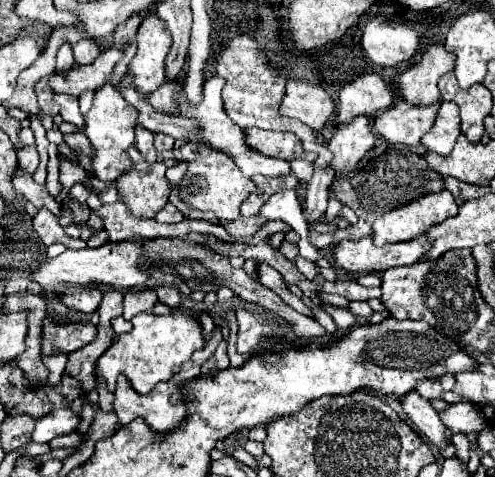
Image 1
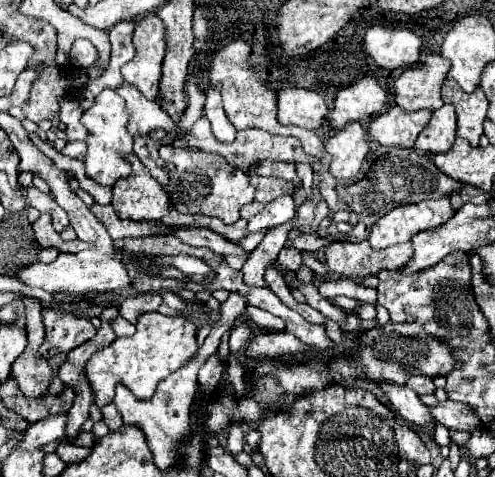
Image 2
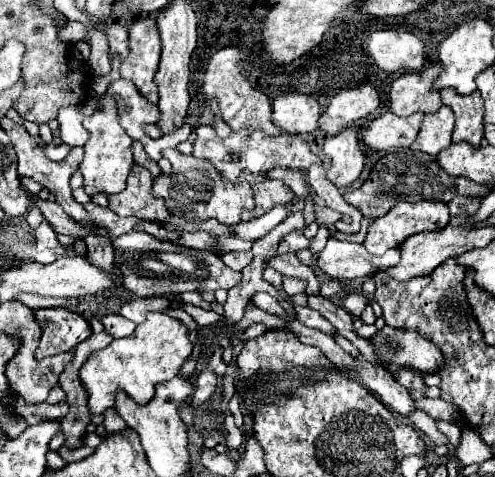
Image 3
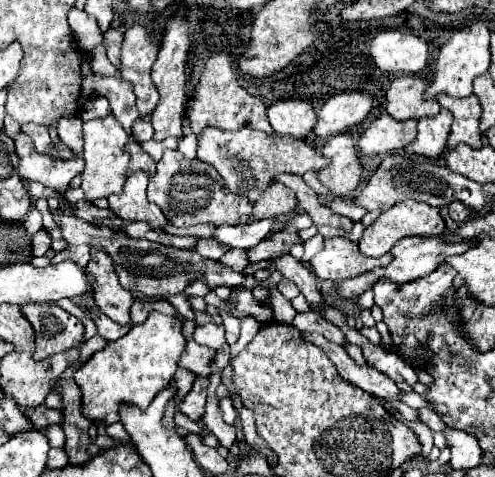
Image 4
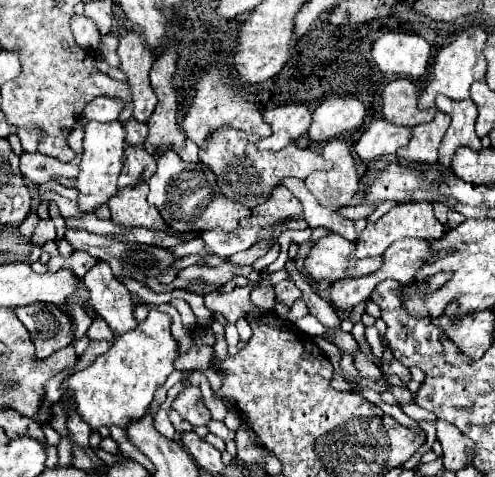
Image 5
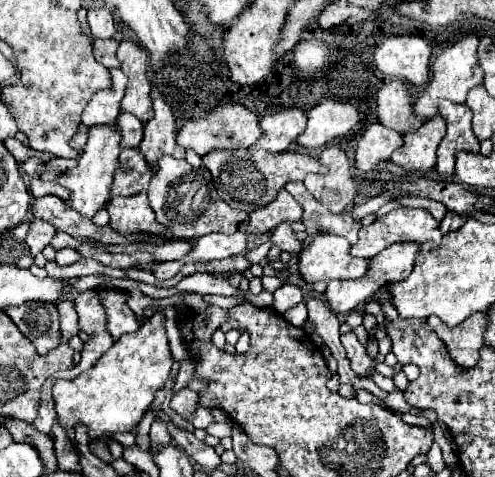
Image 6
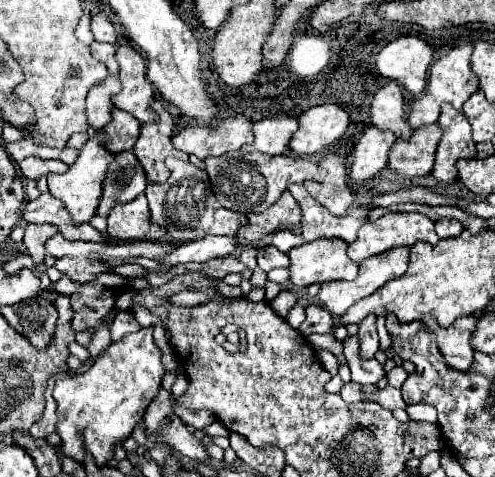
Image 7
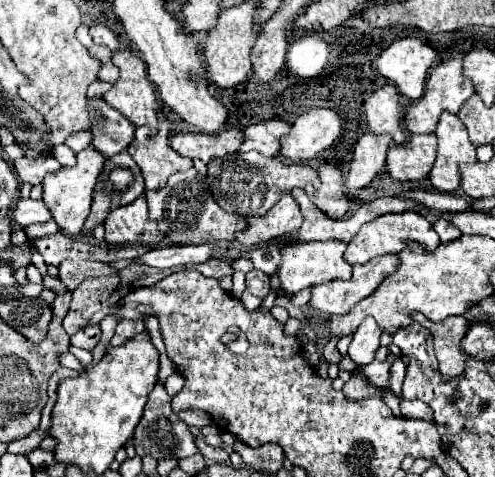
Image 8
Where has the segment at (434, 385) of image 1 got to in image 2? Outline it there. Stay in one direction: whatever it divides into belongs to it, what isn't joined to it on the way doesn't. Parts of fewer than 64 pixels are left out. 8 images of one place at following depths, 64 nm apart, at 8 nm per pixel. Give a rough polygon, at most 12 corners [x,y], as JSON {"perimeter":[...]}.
{"perimeter":[[408,378],[408,388],[416,394],[432,394],[432,378]]}

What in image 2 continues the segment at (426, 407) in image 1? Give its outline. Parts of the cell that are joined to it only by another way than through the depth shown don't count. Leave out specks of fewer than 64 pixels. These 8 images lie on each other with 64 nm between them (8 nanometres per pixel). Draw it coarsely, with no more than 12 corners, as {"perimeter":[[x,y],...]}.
{"perimeter":[[380,382],[384,402],[404,420],[434,432],[430,410],[406,386]]}

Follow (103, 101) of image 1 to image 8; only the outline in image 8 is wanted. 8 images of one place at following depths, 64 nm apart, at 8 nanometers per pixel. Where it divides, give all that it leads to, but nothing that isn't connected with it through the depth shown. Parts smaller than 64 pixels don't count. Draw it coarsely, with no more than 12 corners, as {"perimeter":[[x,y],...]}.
{"perimeter":[[92,146],[42,182],[42,202],[68,236],[82,230],[104,166]]}

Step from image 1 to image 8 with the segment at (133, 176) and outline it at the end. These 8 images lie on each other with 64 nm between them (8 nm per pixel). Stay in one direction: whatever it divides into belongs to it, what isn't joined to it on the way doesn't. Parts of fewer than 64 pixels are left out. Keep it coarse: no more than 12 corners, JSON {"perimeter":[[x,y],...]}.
{"perimeter":[[140,196],[104,220],[112,246],[160,246],[164,234]]}

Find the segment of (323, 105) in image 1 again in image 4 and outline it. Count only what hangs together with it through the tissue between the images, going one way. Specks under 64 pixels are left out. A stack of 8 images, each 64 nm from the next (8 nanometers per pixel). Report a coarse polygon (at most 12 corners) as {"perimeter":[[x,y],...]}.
{"perimeter":[[280,100],[266,116],[280,136],[306,138],[316,112],[306,100]]}

